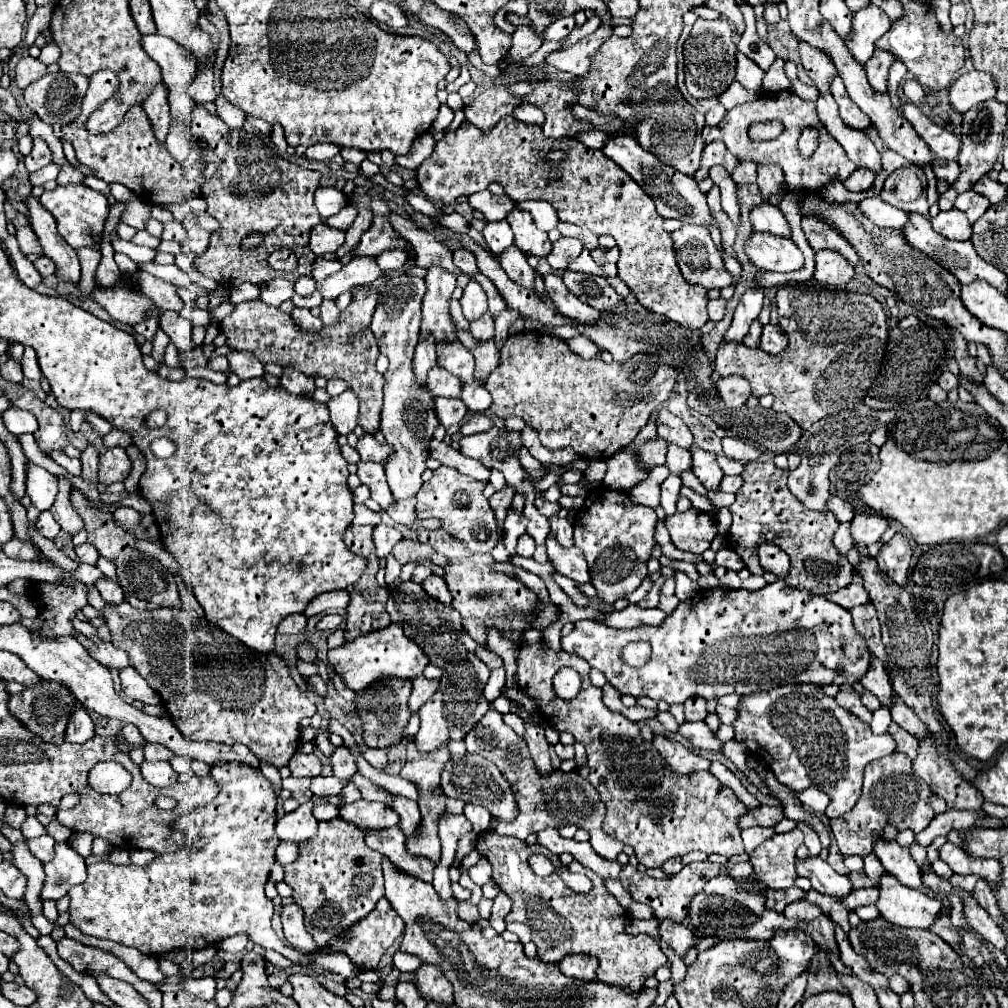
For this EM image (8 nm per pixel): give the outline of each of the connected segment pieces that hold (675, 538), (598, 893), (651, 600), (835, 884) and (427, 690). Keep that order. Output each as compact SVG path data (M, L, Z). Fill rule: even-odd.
M696 509L668 517L666 527L676 549L696 553L696 555L704 553L710 547L710 541L718 533L716 521L710 519L708 513Z
M484 831L484 833L480 833L480 837L478 837L478 843L476 843L476 851L480 853L480 857L482 857L482 859L488 859L488 863L490 863L490 865L492 865L492 869L494 869L494 873L492 873L492 879L494 879L494 881L498 883L498 887L500 887L500 889L502 889L502 891L504 891L504 893L506 893L506 895L508 895L508 897L512 899L512 911L510 911L510 913L506 915L506 923L510 923L510 921L522 921L522 923L526 923L526 925L530 925L530 929L532 929L532 941L536 943L536 947L538 947L538 957L540 957L542 961L546 961L546 963L558 963L558 959L562 959L562 957L566 957L566 955L570 955L570 953L586 953L586 955L594 955L594 957L596 957L596 959L600 961L600 965L598 965L598 969L596 969L596 977L598 977L600 981L604 981L604 983L616 983L616 985L624 985L624 987L630 987L630 989L634 989L634 991L636 991L636 989L640 991L640 989L642 989L642 985L644 985L644 979L646 979L648 975L654 975L654 973L656 973L656 969L658 969L658 967L662 967L662 965L664 965L664 963L668 961L668 959L666 959L666 955L664 955L664 953L660 951L660 947L658 947L658 945L654 943L654 939L652 939L650 935L634 935L634 937L632 937L632 935L626 935L626 933L624 933L624 921L626 921L626 915L624 915L624 913L626 913L626 911L624 911L624 909L620 907L620 903L616 901L616 897L608 893L608 889L606 889L606 885L604 885L604 879L602 879L602 877L598 877L598 875L596 875L594 871L590 871L588 867L584 867L582 863L578 863L578 861L572 861L570 865L566 865L566 867L564 867L564 865L562 865L562 861L560 861L560 857L558 857L558 855L552 855L552 857L550 857L550 855L548 855L550 851L546 851L546 849L544 849L542 845L538 845L538 843L536 843L536 845L532 845L532 847L528 847L528 845L526 845L524 841L518 841L518 839L514 839L514 837L502 837L502 835L498 835L498 833L494 833L494 831ZM530 853L542 853L542 855L546 855L546 857L550 857L550 859L552 859L552 863L554 863L554 867L556 867L556 871L554 871L554 873L550 873L548 877L538 877L538 875L536 875L536 873L532 871L532 867L530 867L530 863L528 863L528 857L530 857ZM560 869L566 869L566 871L570 871L570 873L582 873L582 875L586 875L586 877L588 877L588 879L592 881L592 889L590 889L588 893L576 893L576 891L572 891L572 889L570 889L570 887L568 887L568 885L566 885L566 883L562 881L562 877L560 877L560 873L558 873Z
M662 575L662 579L658 581L658 583L655 583L650 590L650 592L646 595L646 598L641 600L638 605L642 608L655 608L658 606L659 603L659 597L660 597L660 591L661 587L664 584L665 577Z
M810 857L810 859L796 859L796 871L802 877L808 877L812 881L812 887L818 889L820 893L842 897L852 891L852 885L846 875L836 873L826 861L820 857Z
M416 677L414 681L412 681L412 693L410 693L410 701L408 701L408 707L410 707L410 711L414 713L414 711L418 711L430 697L432 697L432 693L438 689L438 681L430 681L430 679L426 679L426 677Z

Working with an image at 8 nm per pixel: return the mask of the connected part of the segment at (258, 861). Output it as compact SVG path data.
M214 763L210 777L218 783L218 795L204 805L192 807L188 813L180 815L170 827L186 835L186 845L176 853L156 855L146 867L138 865L114 865L110 861L94 863L88 867L88 879L80 885L70 887L70 923L78 927L84 935L98 939L110 939L126 947L134 947L150 957L160 957L174 949L200 951L208 945L232 935L248 935L252 943L264 949L274 949L290 961L298 963L300 951L286 947L270 927L274 913L272 901L264 895L264 885L270 879L274 861L274 851L280 845L276 837L276 791L272 783L262 775L260 769L246 763Z

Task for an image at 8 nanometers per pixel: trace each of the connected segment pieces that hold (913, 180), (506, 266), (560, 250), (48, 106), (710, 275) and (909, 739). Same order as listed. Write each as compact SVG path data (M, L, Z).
M908 165L892 171L884 181L880 197L904 211L918 211L928 215L928 201L926 201L926 177L920 167Z
M508 247L502 255L502 269L506 271L506 275L520 287L526 289L534 289L534 281L536 281L536 271L528 265L526 255L518 249L518 247Z
M560 237L558 241L552 243L552 251L548 253L548 263L552 269L560 271L560 269L566 269L566 265L570 261L574 261L580 253L582 253L584 245L580 239L570 239L570 237Z
M48 73L24 89L26 105L48 125L66 125L78 117L88 77L76 73Z
M684 225L672 233L672 239L678 267L688 283L706 289L724 289L734 283L704 225Z
M892 723L888 731L890 731L890 733L894 735L894 739L896 739L896 751L902 751L902 753L910 755L910 759L914 759L914 757L918 755L918 739L916 739L914 735L910 735L908 731L904 731L904 729L898 727L896 723Z

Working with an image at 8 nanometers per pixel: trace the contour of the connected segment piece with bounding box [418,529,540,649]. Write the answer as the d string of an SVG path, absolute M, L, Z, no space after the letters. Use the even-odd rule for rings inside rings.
M418 529L418 541L432 545L434 551L444 553L448 557L448 565L444 565L444 579L452 593L452 607L462 615L464 631L478 643L478 647L488 649L488 639L486 639L488 627L496 627L500 633L506 629L524 633L526 629L532 627L532 621L538 615L540 599L516 577L496 571L492 567L496 565L492 555L470 553L458 539L454 539L442 529L438 531Z

